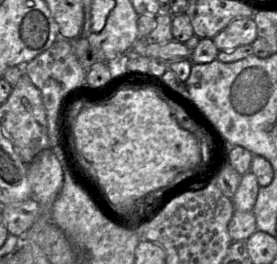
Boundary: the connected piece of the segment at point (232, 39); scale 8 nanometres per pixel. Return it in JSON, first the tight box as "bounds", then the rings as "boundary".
{"bounds":[212,17,258,51],"boundary":[[[253,17],[234,19],[225,29],[212,38],[219,51],[230,51],[239,46],[252,44],[258,37]]]}

